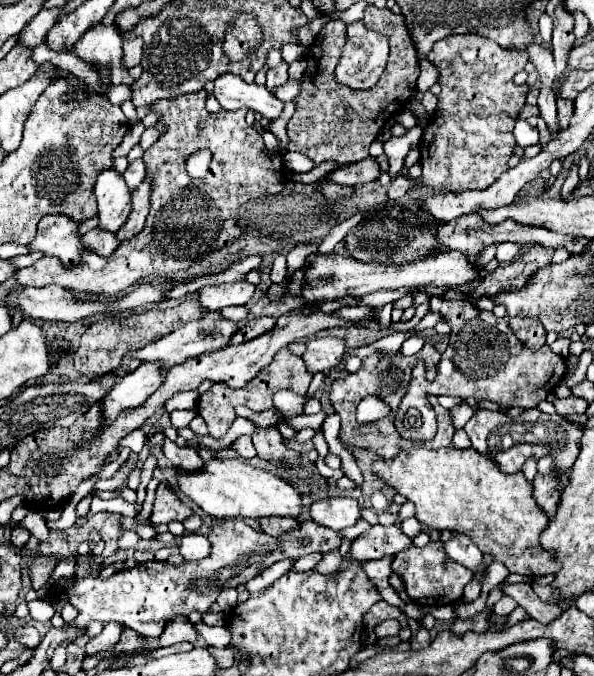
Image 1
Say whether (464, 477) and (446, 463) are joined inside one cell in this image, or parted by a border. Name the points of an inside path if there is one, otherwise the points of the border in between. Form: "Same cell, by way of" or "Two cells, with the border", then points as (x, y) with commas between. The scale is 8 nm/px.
Same cell, by way of (460, 464)

